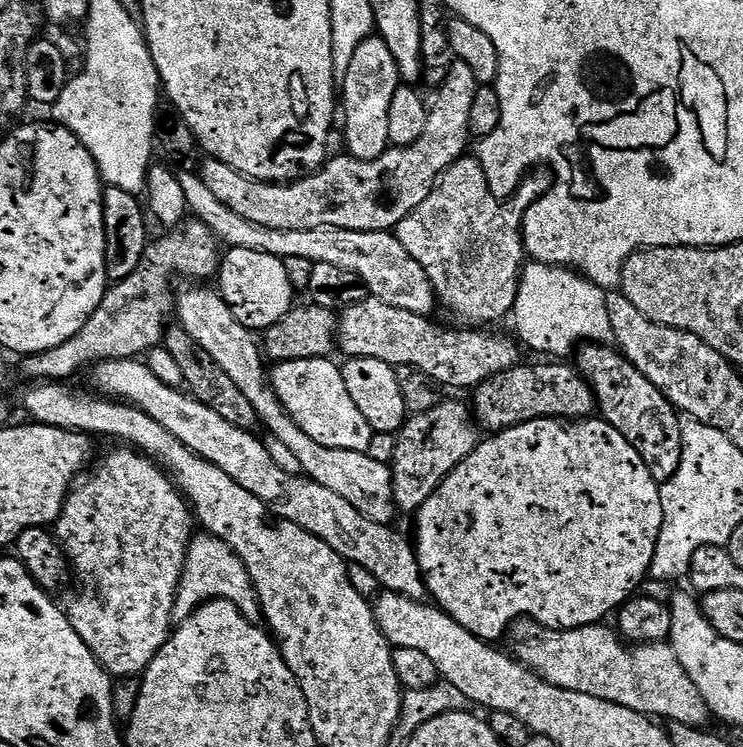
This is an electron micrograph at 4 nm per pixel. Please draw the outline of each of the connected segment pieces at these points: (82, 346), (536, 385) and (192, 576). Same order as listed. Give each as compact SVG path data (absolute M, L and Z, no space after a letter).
M192 218L183 222L175 230L163 233L161 240L153 239L144 252L145 263L139 264L126 278L115 281L109 287L107 294L102 298L98 310L90 314L86 326L74 334L74 338L66 338L62 346L54 346L54 350L39 352L37 356L23 357L24 372L32 382L68 382L71 376L79 374L83 368L91 369L93 366L112 359L134 360L143 357L152 348L161 347L166 329L167 316L174 312L174 289L172 290L172 276L186 276L188 278L212 279L219 273L222 259L220 246L216 236L200 220Z
M521 362L502 374L494 374L471 393L470 407L473 417L485 433L504 432L526 422L535 420L575 421L588 418L597 411L596 396L592 387L568 362Z
M207 534L193 535L188 544L184 562L184 573L180 578L180 591L176 594L176 605L172 611L177 621L185 620L191 612L202 607L207 600L225 600L238 608L250 621L261 619L260 599L256 597L250 576L236 554L217 536Z

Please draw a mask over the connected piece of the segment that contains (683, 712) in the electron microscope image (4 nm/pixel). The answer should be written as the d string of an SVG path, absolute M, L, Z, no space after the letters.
M588 624L584 628L566 628L563 630L549 630L547 628L537 627L536 633L532 633L528 628L517 627L515 629L516 636L520 641L516 644L516 652L514 651L515 659L519 660L525 668L541 676L546 682L550 682L554 686L558 686L562 690L574 690L582 694L590 694L594 698L602 698L606 702L614 702L618 706L626 706L630 710L634 710L638 714L649 718L655 718L657 721L671 722L672 724L685 724L686 726L694 726L695 728L705 727L710 720L710 706L702 698L702 694L698 690L698 686L694 686L694 682L690 682L690 674L686 674L686 670L682 670L682 662L678 662L678 654L674 654L671 643L663 642L656 644L638 644L629 646L613 629L604 628L608 626L601 626L600 624Z

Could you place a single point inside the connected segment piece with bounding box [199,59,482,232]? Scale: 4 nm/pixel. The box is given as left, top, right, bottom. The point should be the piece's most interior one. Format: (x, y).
(374, 195)

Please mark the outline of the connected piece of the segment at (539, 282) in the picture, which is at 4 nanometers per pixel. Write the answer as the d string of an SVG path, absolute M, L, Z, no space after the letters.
M529 261L521 272L520 288L510 313L511 319L516 319L515 335L525 349L533 348L544 358L571 357L574 349L585 342L608 344L612 340L612 327L606 311L606 296L605 289L590 283L573 269Z

